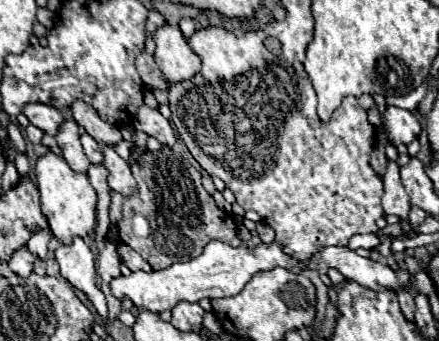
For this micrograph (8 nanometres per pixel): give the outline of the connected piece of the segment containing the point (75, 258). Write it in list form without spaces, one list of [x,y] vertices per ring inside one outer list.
[[[74,237],[72,245],[60,245],[56,249],[56,261],[60,265],[60,275],[76,289],[84,291],[99,316],[106,319],[108,307],[103,292],[96,287],[94,255],[88,249],[88,245],[80,237]]]

